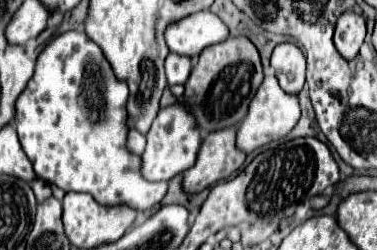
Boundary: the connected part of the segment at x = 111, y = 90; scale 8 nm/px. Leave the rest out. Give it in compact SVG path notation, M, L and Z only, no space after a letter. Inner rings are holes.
M82 29L54 37L38 55L36 69L16 101L16 131L40 179L68 191L90 193L102 205L128 203L134 209L150 209L166 195L166 183L150 183L140 175L140 157L126 151L126 99L128 85L112 73L100 47Z

